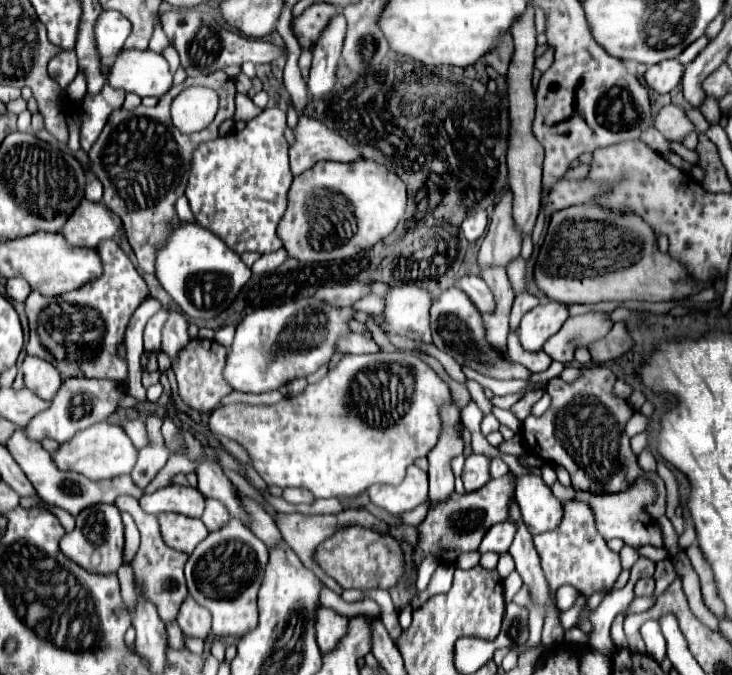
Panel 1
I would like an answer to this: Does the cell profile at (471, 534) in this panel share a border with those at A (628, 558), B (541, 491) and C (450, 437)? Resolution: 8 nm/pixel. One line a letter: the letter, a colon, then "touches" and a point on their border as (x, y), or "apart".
A: apart
B: touches (514, 490)
C: touches (443, 500)

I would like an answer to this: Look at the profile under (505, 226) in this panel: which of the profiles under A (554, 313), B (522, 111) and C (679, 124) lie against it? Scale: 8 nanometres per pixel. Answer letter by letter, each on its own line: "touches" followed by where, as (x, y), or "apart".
A: apart
B: touches (512, 214)
C: apart

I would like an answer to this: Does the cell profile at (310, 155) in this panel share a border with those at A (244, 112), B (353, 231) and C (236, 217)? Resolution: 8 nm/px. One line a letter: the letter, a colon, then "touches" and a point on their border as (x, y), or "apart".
A: apart
B: touches (327, 160)
C: touches (288, 162)

